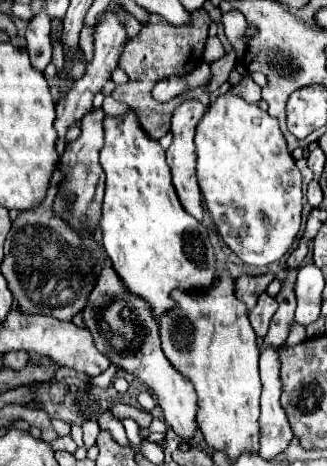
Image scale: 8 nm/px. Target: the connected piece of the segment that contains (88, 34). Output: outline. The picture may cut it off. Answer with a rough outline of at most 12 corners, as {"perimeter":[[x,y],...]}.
{"perimeter":[[84,25],[79,37],[86,63],[93,57],[94,28]]}

